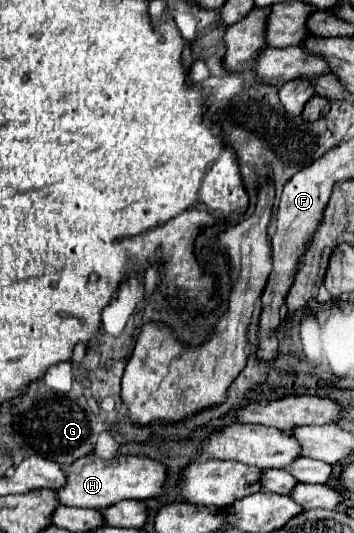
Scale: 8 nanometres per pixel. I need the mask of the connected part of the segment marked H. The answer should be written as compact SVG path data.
M96 455L82 457L74 461L68 471L70 483L62 491L56 491L62 505L70 507L92 507L92 509L106 509L124 499L154 499L164 493L166 483L166 465L148 457L134 457L134 455L120 455L116 459L100 459Z

